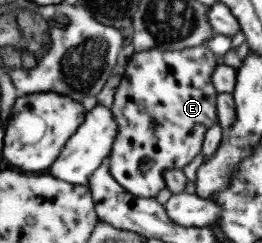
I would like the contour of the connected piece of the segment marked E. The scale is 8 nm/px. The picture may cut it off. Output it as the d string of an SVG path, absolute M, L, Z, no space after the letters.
M197 46L181 51L161 51L159 48L135 52L126 66L112 105L120 133L109 157L113 178L133 195L155 198L168 185L165 173L182 170L199 157L209 129L218 122L218 98L213 74L221 64L220 57L208 46Z

